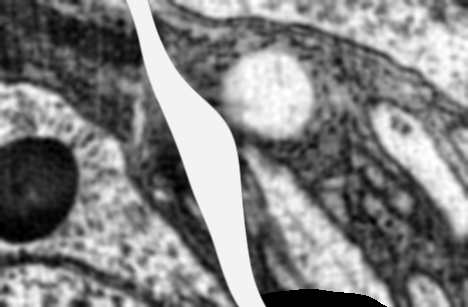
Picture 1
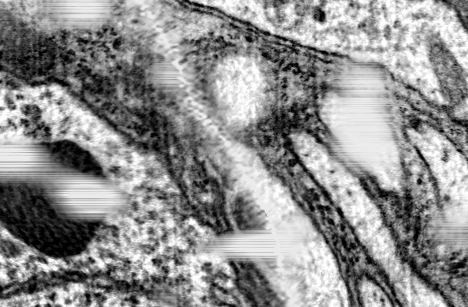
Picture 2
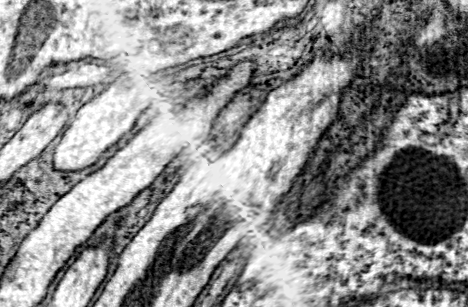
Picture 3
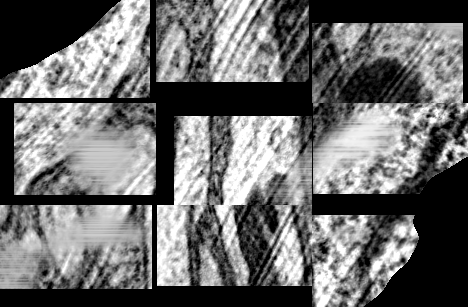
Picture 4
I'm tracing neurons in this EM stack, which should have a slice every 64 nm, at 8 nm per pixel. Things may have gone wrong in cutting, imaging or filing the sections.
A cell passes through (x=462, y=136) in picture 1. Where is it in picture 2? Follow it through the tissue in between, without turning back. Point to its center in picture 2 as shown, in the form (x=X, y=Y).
(x=456, y=182)

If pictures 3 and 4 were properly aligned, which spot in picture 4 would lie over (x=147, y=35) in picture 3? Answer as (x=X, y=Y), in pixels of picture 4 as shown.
(x=76, y=91)

